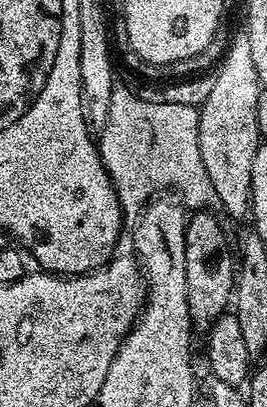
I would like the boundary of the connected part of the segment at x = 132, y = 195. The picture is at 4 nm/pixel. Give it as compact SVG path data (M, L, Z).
M122 83L115 84L112 104L108 107L108 119L100 127L99 133L102 134L97 134L96 137L98 154L102 157L110 183L118 196L123 226L138 225L142 210L155 195L163 191L176 191L182 204L187 207L201 207L206 211L221 210L220 195L216 195L216 187L212 187L212 179L208 179L208 171L204 171L204 159L200 159L199 110L184 103L160 103L146 97L137 97L132 90L125 89Z

